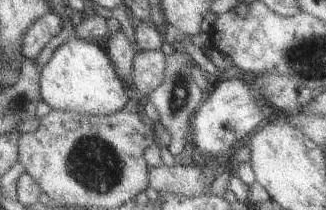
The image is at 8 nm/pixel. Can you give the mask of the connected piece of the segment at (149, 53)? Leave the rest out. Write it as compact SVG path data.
M161 49L138 51L131 63L131 82L134 95L141 99L147 97L164 77L165 55Z

